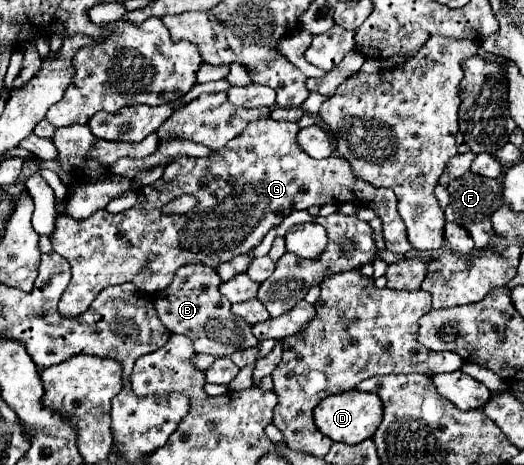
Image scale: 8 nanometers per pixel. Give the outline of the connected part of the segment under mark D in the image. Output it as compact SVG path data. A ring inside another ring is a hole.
M346 391L342 395L330 395L314 409L314 421L316 427L332 441L356 445L364 439L370 439L378 429L382 421L382 401L376 393L362 393L362 391Z

